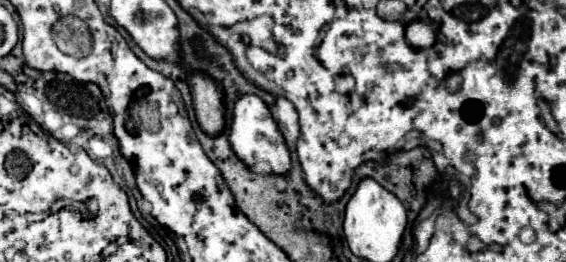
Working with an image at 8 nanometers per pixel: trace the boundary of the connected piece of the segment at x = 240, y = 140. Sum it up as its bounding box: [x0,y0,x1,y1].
[230,96,290,174]

